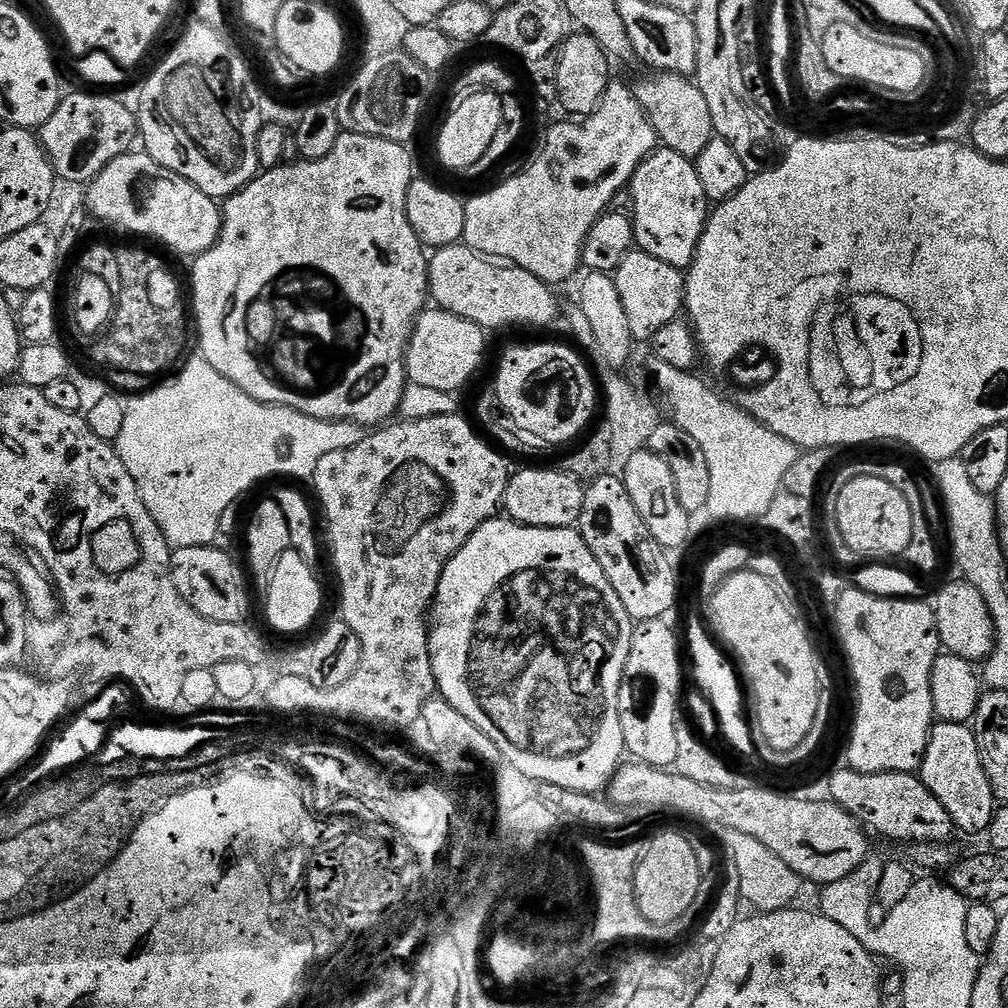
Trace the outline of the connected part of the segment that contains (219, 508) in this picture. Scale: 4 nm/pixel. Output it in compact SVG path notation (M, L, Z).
M202 358L195 359L179 369L177 380L169 379L127 401L121 436L114 443L126 470L130 470L130 476L138 486L146 510L154 522L158 522L173 549L211 545L220 532L224 511L259 480L268 480L271 476L311 477L326 454L354 446L362 435L358 424L319 420L292 408L258 402L222 378L214 366Z

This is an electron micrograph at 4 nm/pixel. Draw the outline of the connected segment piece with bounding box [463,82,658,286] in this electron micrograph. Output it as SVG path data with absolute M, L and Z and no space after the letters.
M609 83L607 90L604 91L604 98L600 102L600 107L572 123L576 124L556 124L549 130L548 137L544 140L545 148L541 150L540 157L525 172L520 172L517 176L510 177L505 184L500 184L497 188L492 188L489 192L484 192L481 196L474 197L472 201L469 199L464 205L466 226L464 227L463 243L489 258L503 258L517 268L524 268L527 272L534 272L539 280L543 280L549 286L557 286L556 284L562 283L563 280L570 279L575 274L576 267L578 269L581 267L584 254L584 239L590 234L594 222L599 216L603 216L605 212L609 211L611 204L608 203L623 188L625 191L631 185L632 176L638 170L638 166L645 158L657 151L658 148L658 137L654 126L648 121L648 115L644 113L644 108L638 102L635 91L629 85L627 88L624 84Z

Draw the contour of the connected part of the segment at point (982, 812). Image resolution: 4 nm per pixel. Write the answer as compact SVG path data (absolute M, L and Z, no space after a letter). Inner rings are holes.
M937 723L928 735L926 754L918 769L918 775L924 785L942 802L950 814L953 825L964 832L987 833L991 826L993 813L998 801L992 795L986 770L978 750L976 733L968 724Z

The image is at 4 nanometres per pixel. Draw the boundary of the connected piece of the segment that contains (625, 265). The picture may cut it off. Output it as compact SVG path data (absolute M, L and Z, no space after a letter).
M632 251L622 262L622 266L618 266L614 279L618 286L618 294L622 298L622 306L626 310L626 319L630 322L633 341L655 341L656 335L677 319L685 307L685 273L662 262L662 258L654 258L654 254Z

